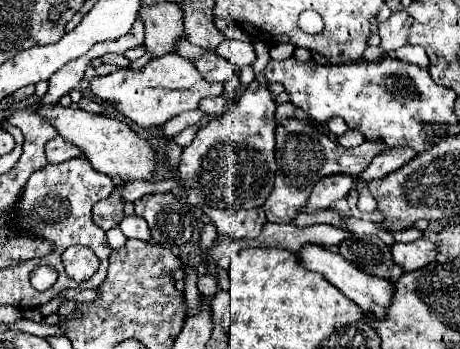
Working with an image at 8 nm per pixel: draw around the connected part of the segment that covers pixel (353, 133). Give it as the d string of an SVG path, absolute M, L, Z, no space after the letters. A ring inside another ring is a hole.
M350 128L350 130L346 130L346 134L342 134L342 136L338 137L338 144L346 146L346 148L352 148L352 146L362 144L364 140L366 140L366 138L362 138L362 132Z

